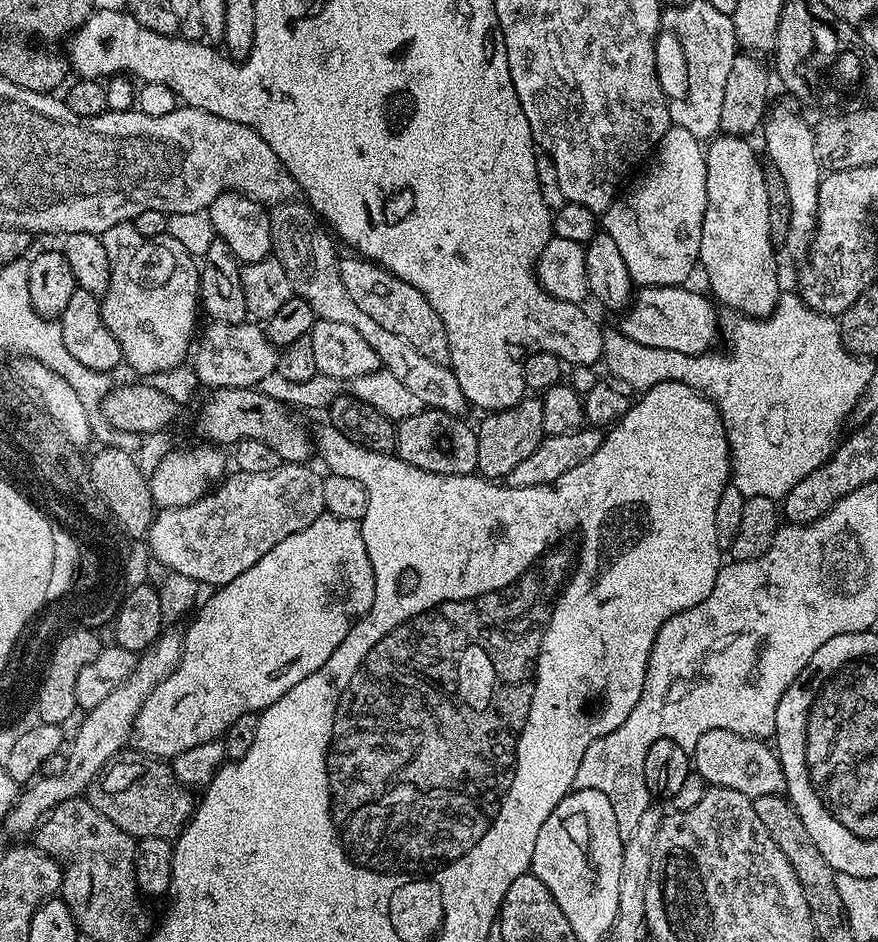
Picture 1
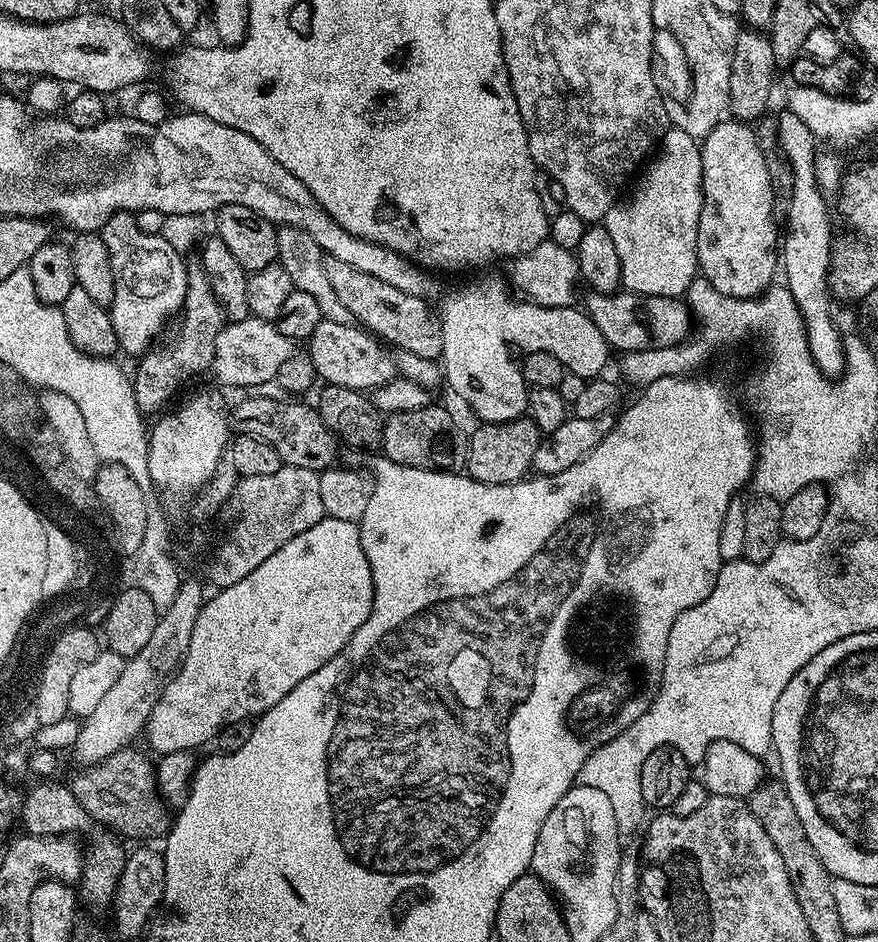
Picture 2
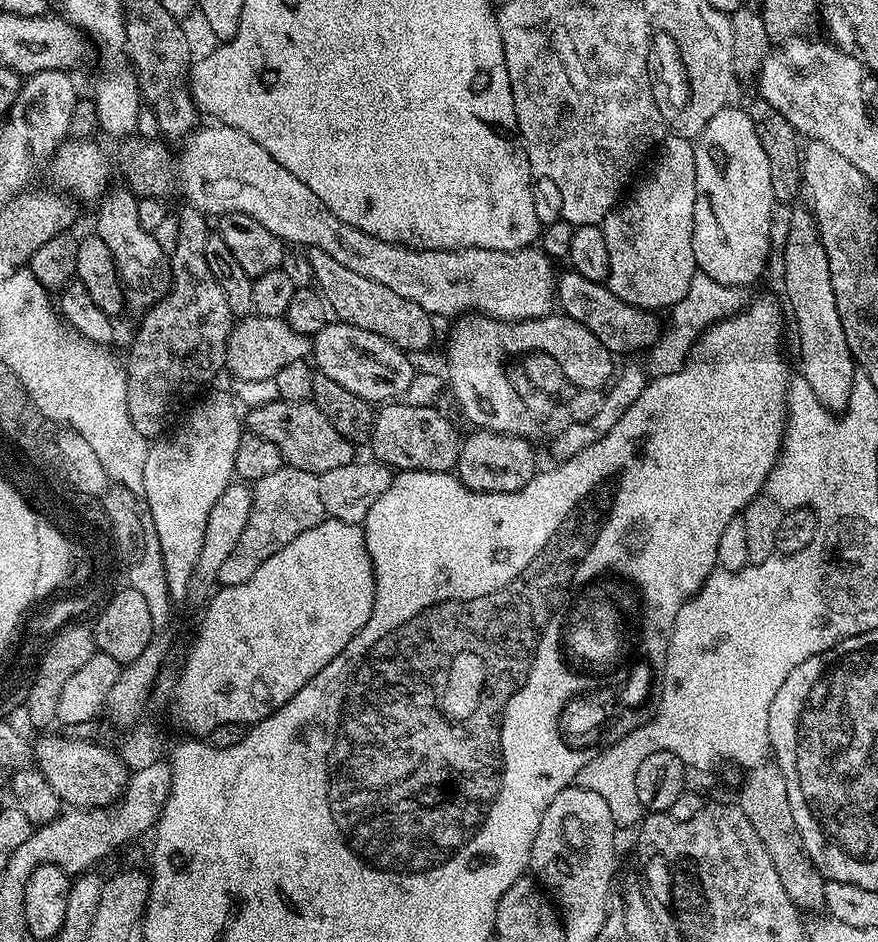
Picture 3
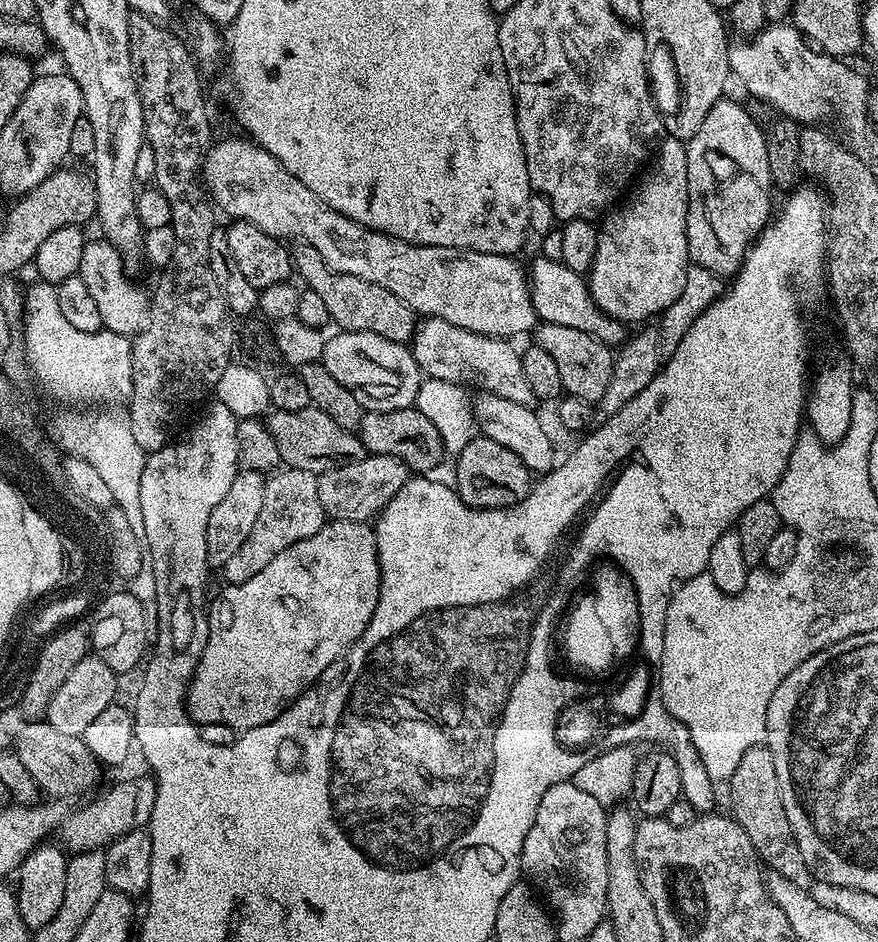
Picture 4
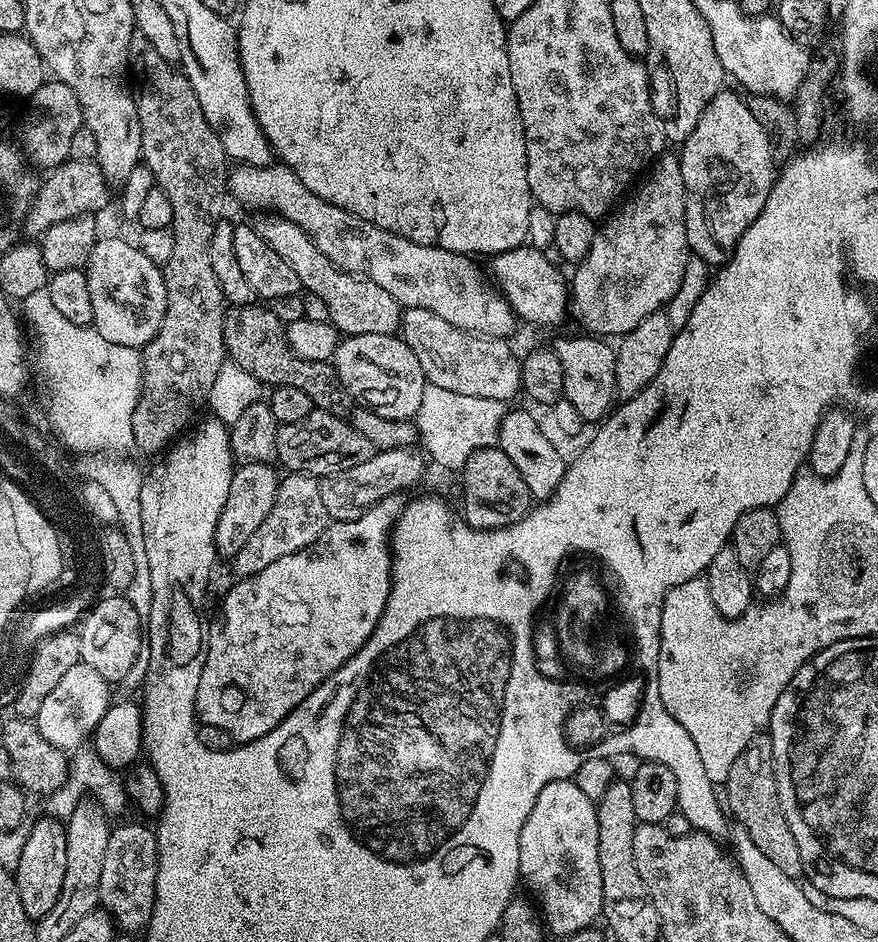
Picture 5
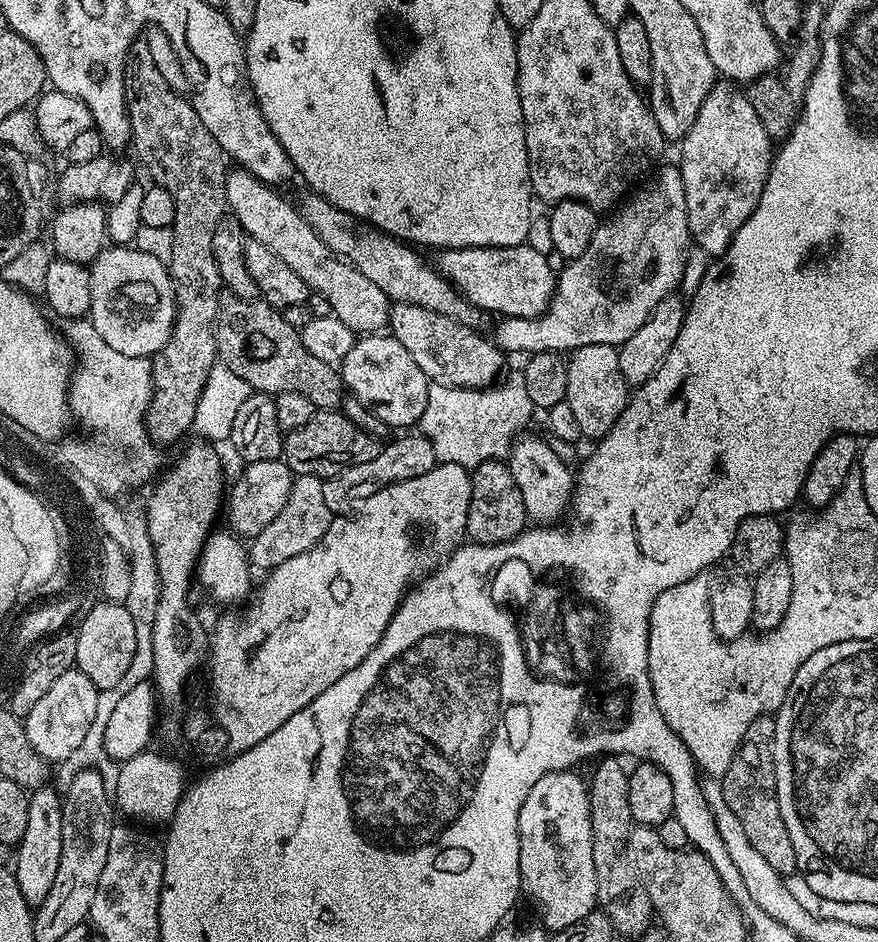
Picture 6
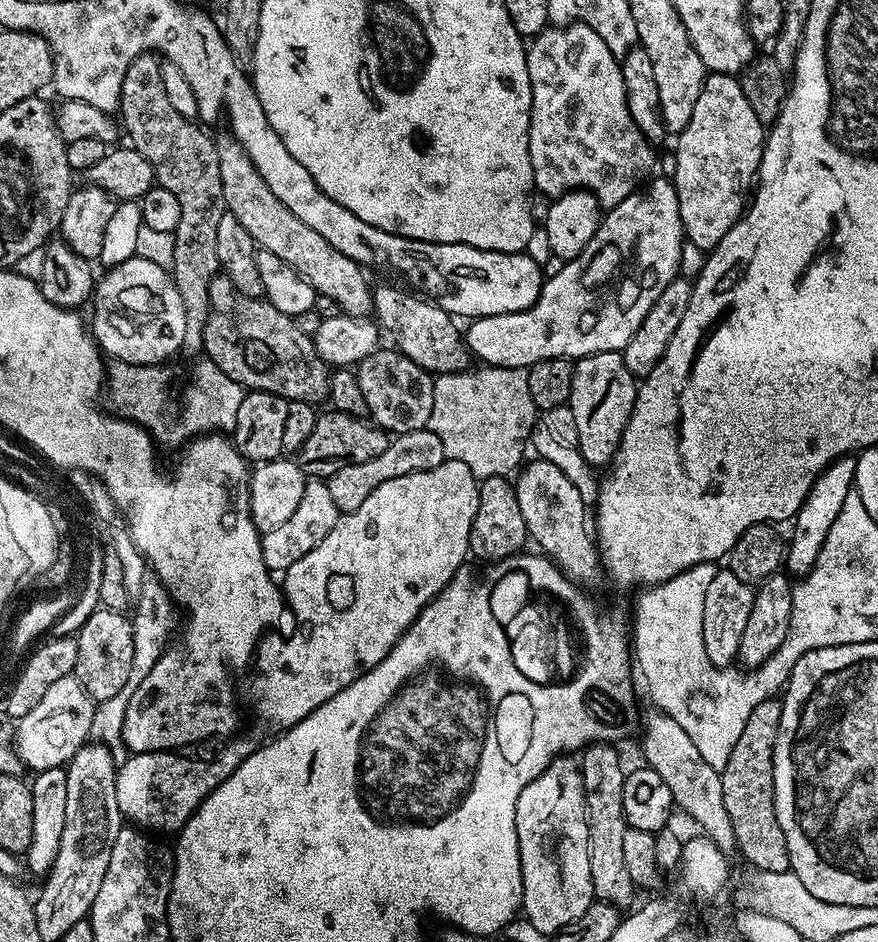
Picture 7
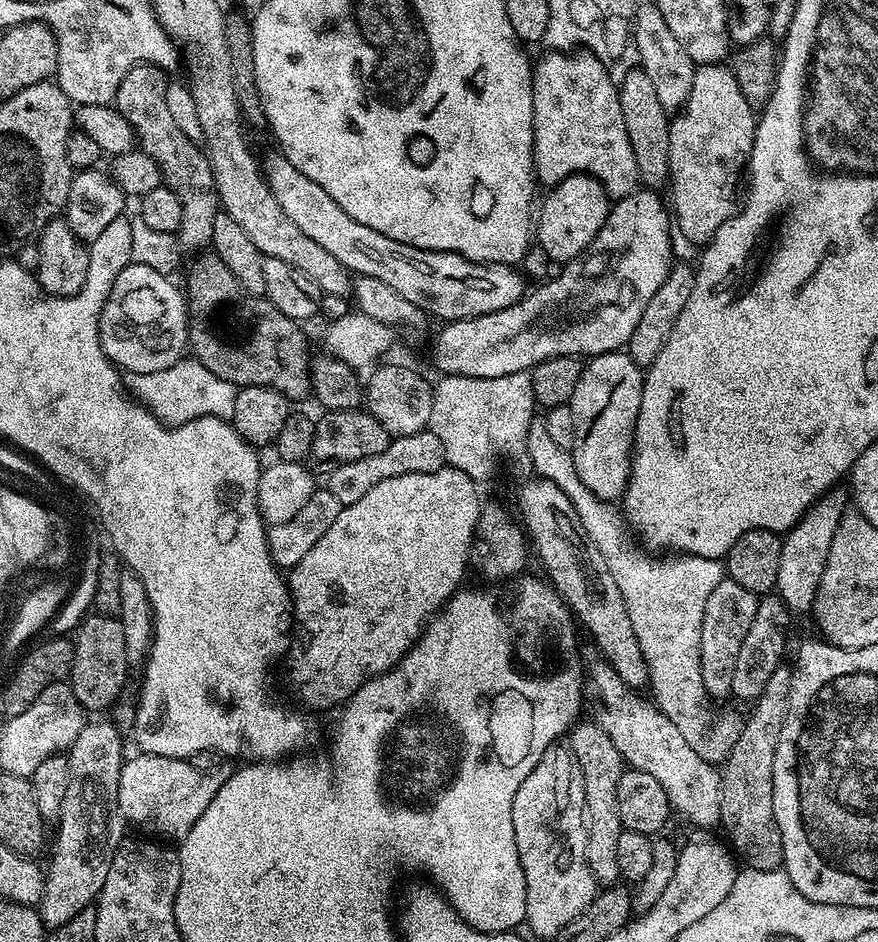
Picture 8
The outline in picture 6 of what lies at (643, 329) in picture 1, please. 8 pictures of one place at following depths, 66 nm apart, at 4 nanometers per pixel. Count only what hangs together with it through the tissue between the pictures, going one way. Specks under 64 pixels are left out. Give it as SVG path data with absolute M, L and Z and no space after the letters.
M526 242L518 246L502 246L501 248L450 248L439 253L438 271L441 276L452 281L452 285L460 290L474 307L485 313L497 312L497 317L530 318L540 316L552 302L552 294L556 291L557 273L550 270L547 256L538 254Z

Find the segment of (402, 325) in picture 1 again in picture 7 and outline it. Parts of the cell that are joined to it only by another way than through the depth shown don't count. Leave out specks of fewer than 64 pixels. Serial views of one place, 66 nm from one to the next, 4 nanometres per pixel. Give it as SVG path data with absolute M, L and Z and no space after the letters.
M217 135L215 142L222 170L224 206L230 214L234 214L234 218L238 218L238 222L242 222L250 238L254 238L257 249L270 250L270 254L294 266L294 270L298 270L298 274L302 274L302 278L306 278L306 282L314 286L318 296L334 298L343 315L371 317L373 285L368 284L367 278L364 277L365 269L346 258L346 254L338 254L338 250L334 250L334 246L330 246L330 242L326 242L322 234L310 230L306 222L294 218L294 214L290 214L290 210L286 210L286 206L282 206L282 202L274 198L270 186L262 182L262 174L254 170L254 162L250 162L246 150L242 150L242 146L232 135L223 135Z

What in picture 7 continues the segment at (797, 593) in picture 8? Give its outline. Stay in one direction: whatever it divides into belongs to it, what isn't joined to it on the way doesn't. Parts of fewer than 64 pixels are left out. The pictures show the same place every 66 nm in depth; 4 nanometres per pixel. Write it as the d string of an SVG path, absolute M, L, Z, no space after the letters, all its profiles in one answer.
M852 454L839 456L818 474L814 486L808 492L808 497L804 499L795 514L796 529L792 532L792 541L789 539L786 544L786 568L793 577L804 577L816 564L818 550L822 550L822 542L826 542L826 534L830 526L834 526L834 518L838 518L838 510L842 510L842 502L846 502L846 494L853 491L855 474L856 456Z

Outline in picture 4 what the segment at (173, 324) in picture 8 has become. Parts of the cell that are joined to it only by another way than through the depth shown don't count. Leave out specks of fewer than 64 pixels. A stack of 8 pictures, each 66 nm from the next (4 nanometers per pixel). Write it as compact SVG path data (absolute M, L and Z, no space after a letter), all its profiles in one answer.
M103 238L89 239L82 250L82 262L78 274L82 282L86 282L90 295L98 305L98 311L102 313L104 328L132 338L148 323L150 296L128 277L124 263L126 263L125 257L110 241Z

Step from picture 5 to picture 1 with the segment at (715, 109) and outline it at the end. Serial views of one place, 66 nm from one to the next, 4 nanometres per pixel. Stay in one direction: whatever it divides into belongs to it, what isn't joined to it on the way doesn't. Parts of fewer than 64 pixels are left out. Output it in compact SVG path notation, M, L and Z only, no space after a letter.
M717 135L707 145L706 158L706 214L702 218L702 242L699 267L712 287L711 295L741 316L763 318L774 309L782 291L780 276L776 273L776 256L772 253L774 241L770 238L770 205L766 203L764 164L743 136Z

